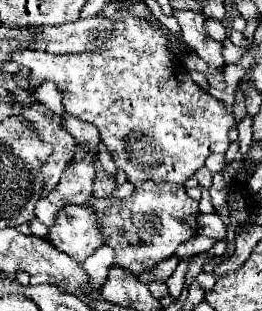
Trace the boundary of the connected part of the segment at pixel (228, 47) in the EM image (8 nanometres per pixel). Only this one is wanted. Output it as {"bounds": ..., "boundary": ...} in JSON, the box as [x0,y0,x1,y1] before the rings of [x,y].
{"bounds":[222,38,246,65],"boundary":[[[225,38],[222,41],[222,45],[222,56],[227,65],[237,63],[237,61],[246,51],[237,46],[234,46],[234,44],[230,41],[229,38]]]}

